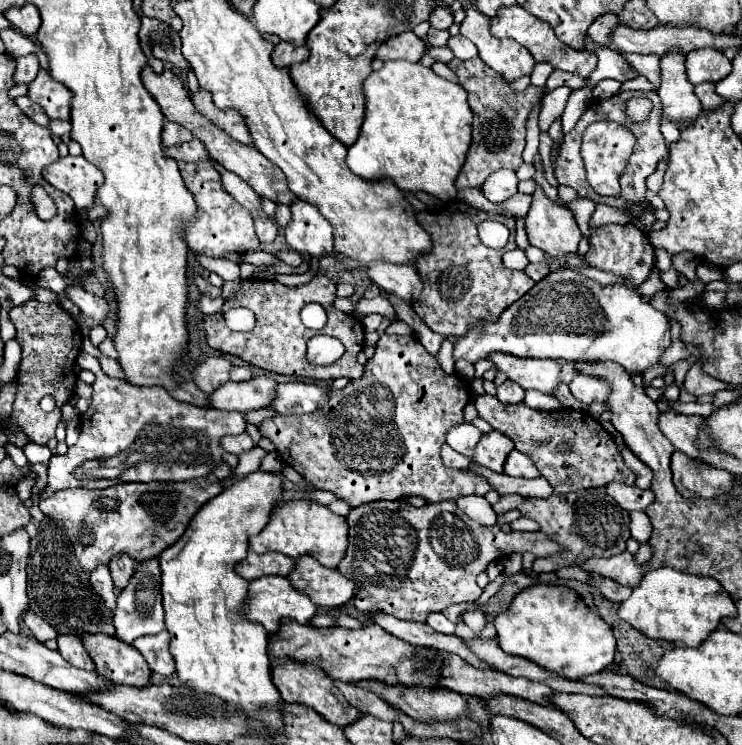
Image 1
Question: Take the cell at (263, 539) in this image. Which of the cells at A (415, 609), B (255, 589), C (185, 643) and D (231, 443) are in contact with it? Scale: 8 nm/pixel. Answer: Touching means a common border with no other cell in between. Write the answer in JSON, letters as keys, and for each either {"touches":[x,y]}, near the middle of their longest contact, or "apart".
{"A":{"touches":[348,542]},"B":"apart","C":{"touches":[263,527]},"D":"apart"}

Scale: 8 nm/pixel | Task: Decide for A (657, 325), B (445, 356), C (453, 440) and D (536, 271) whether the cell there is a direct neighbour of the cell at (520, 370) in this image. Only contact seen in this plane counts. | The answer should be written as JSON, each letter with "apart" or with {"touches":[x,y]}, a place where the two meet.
{"A":{"touches":[524,356]},"B":"apart","C":"apart","D":"apart"}

